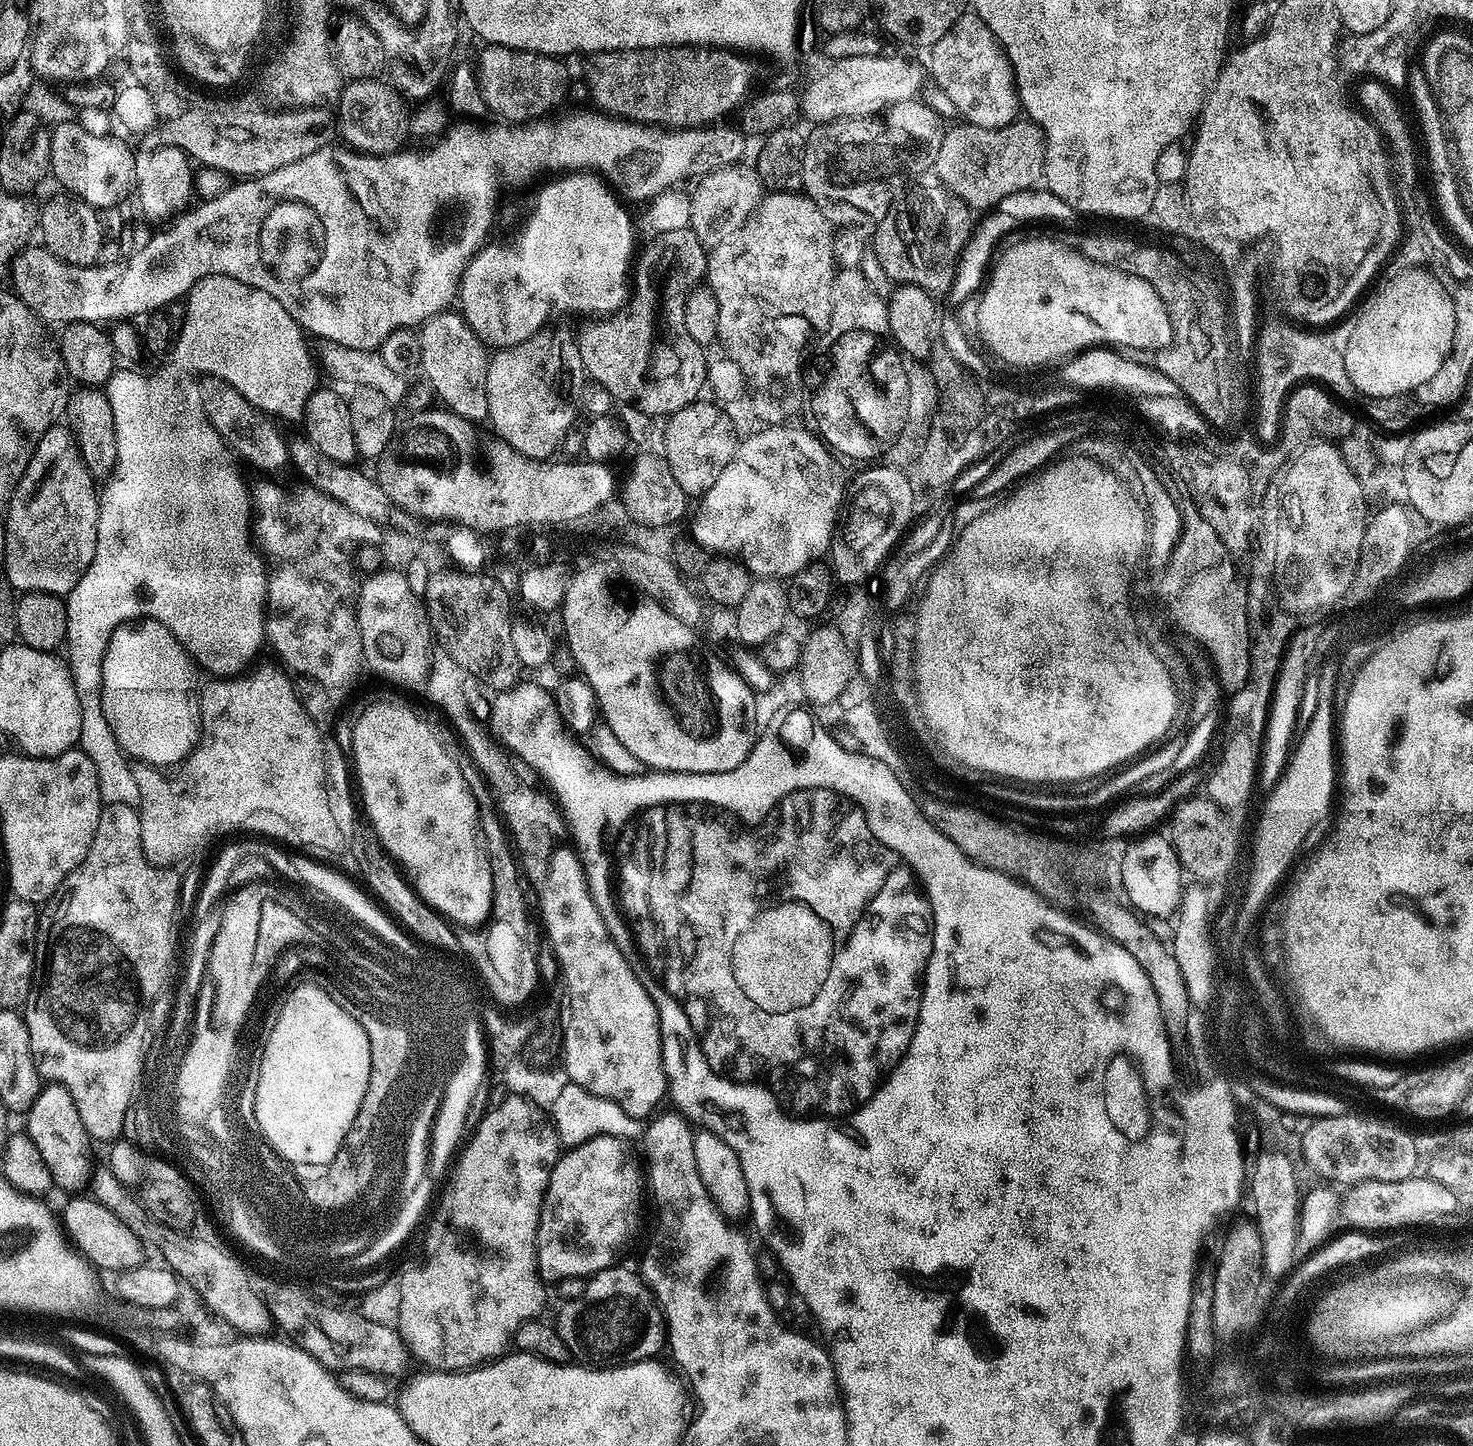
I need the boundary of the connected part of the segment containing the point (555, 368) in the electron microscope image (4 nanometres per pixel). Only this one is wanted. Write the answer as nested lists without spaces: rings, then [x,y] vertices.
[[[548,326],[533,334],[518,346],[495,351],[489,359],[485,371],[484,389],[487,392],[488,420],[499,439],[512,449],[533,460],[551,459],[555,451],[563,445],[565,434],[573,429],[575,416],[578,416],[577,400],[579,390],[586,381],[581,350],[575,335]]]

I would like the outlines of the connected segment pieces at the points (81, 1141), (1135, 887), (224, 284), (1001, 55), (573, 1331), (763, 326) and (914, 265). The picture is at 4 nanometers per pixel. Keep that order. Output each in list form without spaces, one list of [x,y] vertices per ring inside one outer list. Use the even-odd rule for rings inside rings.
[[[45,1083],[41,1087],[38,1098],[26,1113],[28,1127],[26,1133],[41,1154],[42,1162],[52,1175],[53,1185],[68,1194],[80,1194],[92,1180],[92,1147],[86,1126],[82,1126],[82,1117],[78,1114],[78,1106],[74,1106],[74,1098],[61,1084]]]
[[[1154,834],[1141,835],[1131,841],[1132,845],[1129,843],[1125,847],[1122,858],[1122,892],[1127,903],[1137,913],[1146,912],[1150,916],[1166,916],[1170,912],[1175,913],[1180,904],[1182,869],[1171,839],[1167,835],[1152,835]]]
[[[207,276],[192,289],[196,296],[189,292],[186,297],[192,306],[192,324],[204,332],[232,332],[232,373],[227,381],[242,386],[246,399],[260,412],[303,421],[306,402],[318,387],[318,368],[313,353],[311,356],[304,345],[305,333],[286,314],[286,306],[263,288],[252,288],[230,277],[212,280]]]
[[[975,10],[960,15],[958,22],[938,38],[930,56],[931,79],[954,102],[961,121],[983,128],[1009,128],[1021,115],[1020,96],[1016,92],[1016,79],[1008,56],[994,34],[990,34],[990,26],[978,18]]]
[[[619,1266],[603,1268],[585,1283],[582,1295],[559,1305],[560,1317],[554,1320],[554,1327],[577,1361],[615,1368],[661,1355],[660,1348],[662,1352],[666,1344],[664,1313],[648,1285],[633,1269],[632,1272]]]
[[[768,192],[750,218],[726,242],[708,252],[706,284],[718,298],[716,338],[719,347],[724,347],[723,355],[742,370],[750,400],[752,396],[752,412],[761,425],[783,425],[801,411],[803,348],[830,326],[830,290],[838,271],[832,253],[833,235],[833,224],[806,194]]]
[[[932,182],[929,188],[911,188],[875,225],[874,251],[882,270],[892,282],[897,285],[913,284],[926,290],[933,298],[944,298],[954,282],[956,263],[966,242],[972,237],[974,212],[939,182]]]

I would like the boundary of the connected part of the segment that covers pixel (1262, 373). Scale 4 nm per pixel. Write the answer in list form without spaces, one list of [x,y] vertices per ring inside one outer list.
[[[1348,316],[1333,326],[1311,330],[1278,318],[1266,321],[1259,327],[1254,345],[1254,375],[1258,378],[1254,412],[1257,417],[1265,417],[1266,410],[1283,413],[1290,391],[1307,382],[1317,382],[1336,394],[1341,384],[1348,383],[1346,374],[1346,346],[1354,334],[1355,317]]]

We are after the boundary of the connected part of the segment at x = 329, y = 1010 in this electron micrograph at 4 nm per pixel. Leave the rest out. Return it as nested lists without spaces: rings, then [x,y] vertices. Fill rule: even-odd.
[[[297,983],[289,991],[281,1014],[270,1031],[268,1045],[262,1054],[258,1077],[256,1110],[260,1132],[277,1154],[295,1166],[298,1162],[329,1161],[342,1146],[340,1136],[360,1104],[364,1080],[371,1077],[370,1044],[364,1044],[366,1032],[334,1000],[327,987]]]

